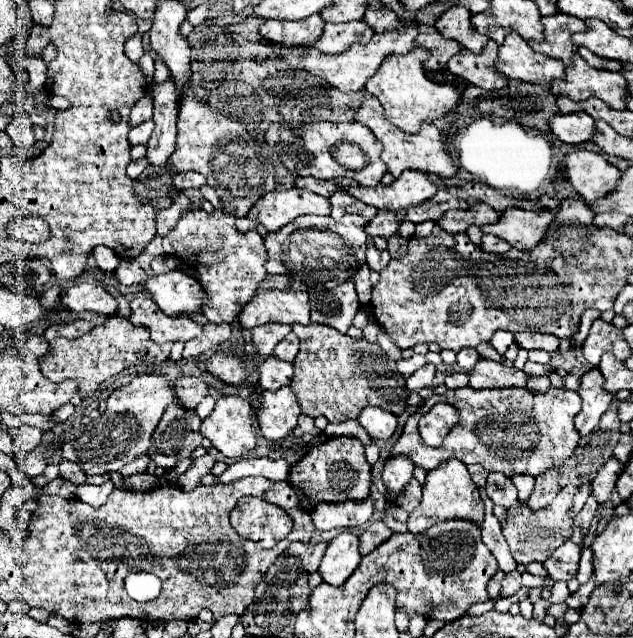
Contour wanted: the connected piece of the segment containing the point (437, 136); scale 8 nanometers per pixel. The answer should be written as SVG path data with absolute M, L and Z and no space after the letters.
M366 89L360 91L364 97L364 105L360 107L358 115L356 115L356 121L366 125L374 135L376 139L384 145L384 151L382 151L382 161L388 165L388 171L394 175L394 177L400 177L402 171L408 171L408 169L416 169L416 171L424 171L424 173L432 173L432 175L442 175L442 177L454 177L456 171L458 171L458 165L454 163L454 159L450 157L448 153L448 147L446 147L446 139L444 139L444 133L434 125L434 123L424 123L420 133L418 135L410 135L410 133L404 133L400 129L396 129L386 117L384 117L384 111L382 111L382 105L380 101L370 95Z

